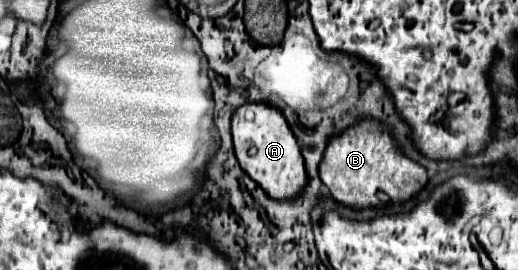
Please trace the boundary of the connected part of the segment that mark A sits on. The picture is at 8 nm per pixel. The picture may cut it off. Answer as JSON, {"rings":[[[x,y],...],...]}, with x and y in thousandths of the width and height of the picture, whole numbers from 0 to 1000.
{"rings":[[[473,385],[446,444],[454,578],[465,622],[527,741],[569,741],[593,689],[593,637],[569,504],[539,407],[515,385]]]}

